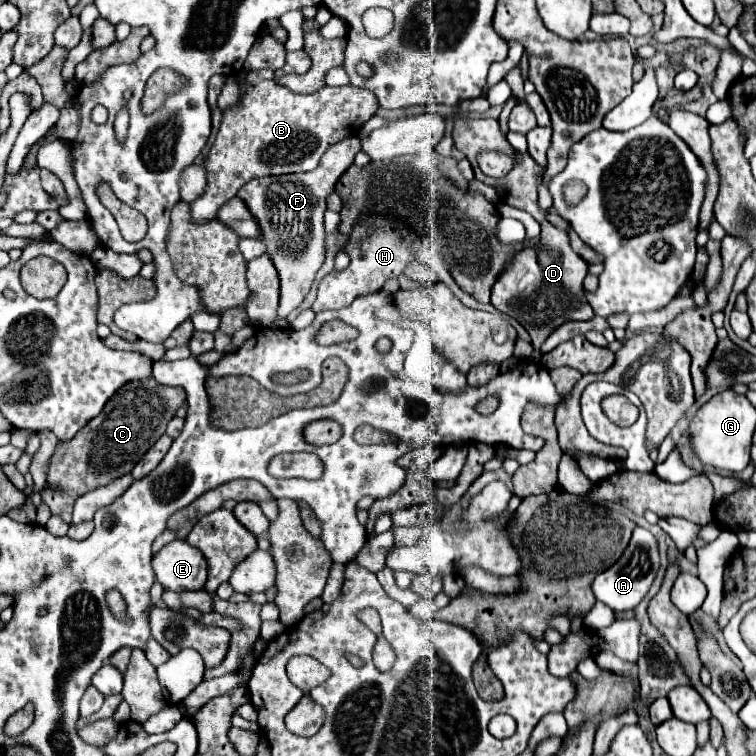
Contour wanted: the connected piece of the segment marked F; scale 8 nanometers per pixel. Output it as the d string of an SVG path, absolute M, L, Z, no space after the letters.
M357 136L345 138L325 152L315 170L303 174L253 178L237 194L239 198L245 200L245 204L257 218L267 244L267 254L271 254L273 264L281 278L279 320L273 328L287 328L287 314L303 302L317 270L325 260L325 248L323 248L323 238L325 238L323 212L327 208L325 198L333 192L333 186L343 174L343 170L347 170L353 164L353 158L359 150L361 144Z

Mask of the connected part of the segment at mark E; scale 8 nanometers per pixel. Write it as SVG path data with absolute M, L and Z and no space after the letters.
M173 540L153 556L153 570L165 590L203 590L207 562L203 554L185 540Z

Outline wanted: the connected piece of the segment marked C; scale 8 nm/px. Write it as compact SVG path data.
M155 378L127 382L107 402L101 414L87 422L87 426L83 426L75 438L57 444L47 466L45 488L41 490L43 502L53 514L59 514L65 522L71 522L75 500L129 474L141 456L163 436L167 422L175 416L183 402L185 392L181 388L159 386Z

